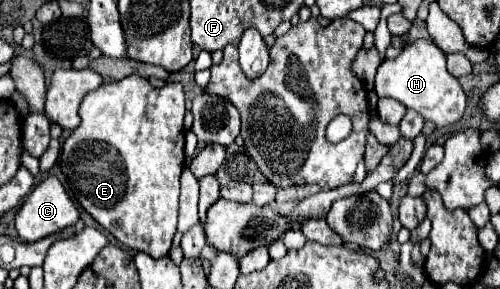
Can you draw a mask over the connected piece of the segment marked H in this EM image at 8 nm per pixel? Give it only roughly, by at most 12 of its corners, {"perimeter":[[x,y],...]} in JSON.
{"perimeter":[[431,40],[383,60],[375,92],[437,126],[467,102]]}

